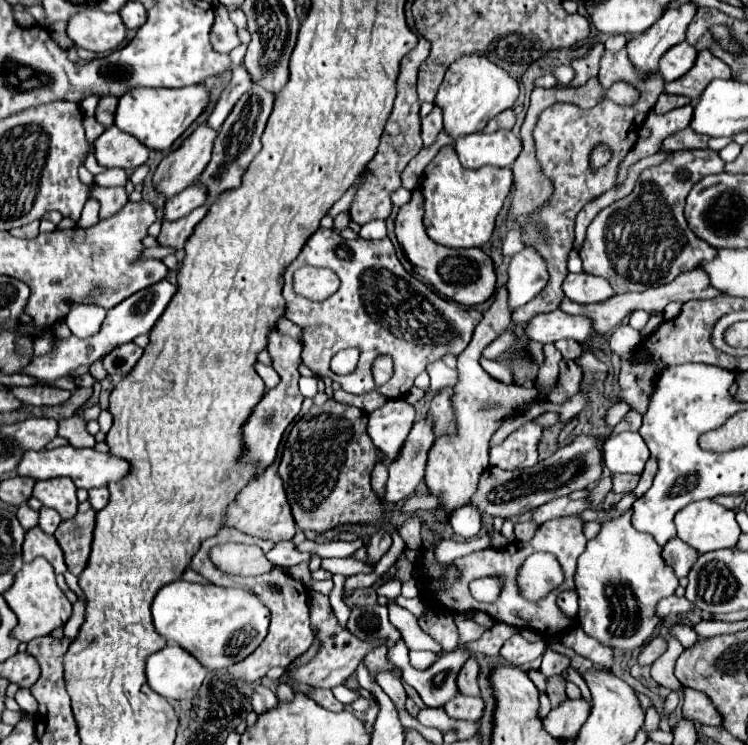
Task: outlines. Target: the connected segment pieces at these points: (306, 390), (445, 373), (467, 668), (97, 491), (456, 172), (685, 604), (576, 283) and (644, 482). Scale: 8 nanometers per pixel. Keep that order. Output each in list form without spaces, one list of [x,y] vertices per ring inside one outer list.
[[[301,378],[299,388],[305,398],[313,398],[317,394],[317,380],[315,378]]]
[[[441,360],[431,362],[431,366],[427,366],[427,374],[431,376],[429,392],[439,392],[445,386],[455,386],[459,380],[459,372],[447,368]]]
[[[471,658],[471,660],[467,660],[467,662],[463,664],[463,668],[459,670],[459,676],[457,676],[459,694],[463,694],[463,696],[479,696],[477,676],[479,676],[479,664]]]
[[[93,488],[89,490],[89,502],[95,510],[101,510],[109,502],[109,490],[107,488]]]
[[[445,146],[425,168],[421,192],[425,196],[423,224],[431,240],[451,248],[483,246],[493,232],[495,218],[509,196],[513,184],[511,168],[483,166],[477,170],[465,170],[457,160],[453,146]]]
[[[667,596],[667,598],[663,598],[663,600],[657,604],[655,616],[657,616],[659,620],[663,620],[665,616],[669,616],[669,612],[671,612],[671,614],[689,614],[689,612],[693,612],[693,610],[695,610],[695,606],[693,606],[687,598]]]
[[[569,274],[567,280],[563,282],[563,292],[569,300],[577,304],[591,304],[591,302],[601,302],[613,296],[615,292],[607,284],[605,278],[597,278],[591,274]]]
[[[651,456],[651,458],[647,460],[647,464],[645,464],[645,470],[643,470],[643,474],[641,474],[641,482],[639,482],[639,486],[635,488],[635,496],[637,496],[637,498],[643,496],[643,492],[647,492],[647,488],[651,486],[655,474],[657,474],[657,458]]]

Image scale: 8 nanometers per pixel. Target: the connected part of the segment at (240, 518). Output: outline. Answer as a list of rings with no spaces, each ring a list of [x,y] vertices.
[[[277,462],[267,468],[267,472],[259,478],[249,482],[239,494],[237,498],[227,506],[225,518],[223,518],[223,526],[227,528],[237,528],[243,534],[249,536],[257,536],[263,540],[273,540],[273,542],[283,542],[283,540],[293,540],[297,526],[295,520],[291,516],[291,508],[287,504],[287,496],[283,492],[283,484],[279,480],[277,474]]]

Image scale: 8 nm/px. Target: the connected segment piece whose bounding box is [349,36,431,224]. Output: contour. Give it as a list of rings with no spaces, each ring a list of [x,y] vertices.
[[[419,36],[417,46],[411,52],[407,52],[405,58],[401,60],[401,72],[399,72],[399,78],[397,78],[397,98],[395,98],[393,112],[391,112],[391,116],[385,124],[385,130],[381,134],[381,144],[377,148],[377,154],[367,162],[367,166],[361,172],[359,188],[357,188],[357,192],[353,196],[353,202],[351,202],[351,208],[349,208],[349,216],[357,224],[367,224],[375,218],[385,220],[391,214],[393,204],[389,200],[389,194],[401,186],[403,168],[423,146],[421,136],[419,136],[421,134],[421,124],[419,124],[421,122],[421,118],[419,118],[421,102],[417,98],[415,84],[417,84],[419,66],[429,56],[429,50],[431,50],[431,44],[423,36]]]

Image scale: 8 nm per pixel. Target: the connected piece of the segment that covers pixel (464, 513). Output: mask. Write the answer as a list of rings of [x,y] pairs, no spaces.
[[[463,506],[451,514],[449,524],[455,534],[463,538],[475,538],[481,530],[481,512],[475,506]]]

